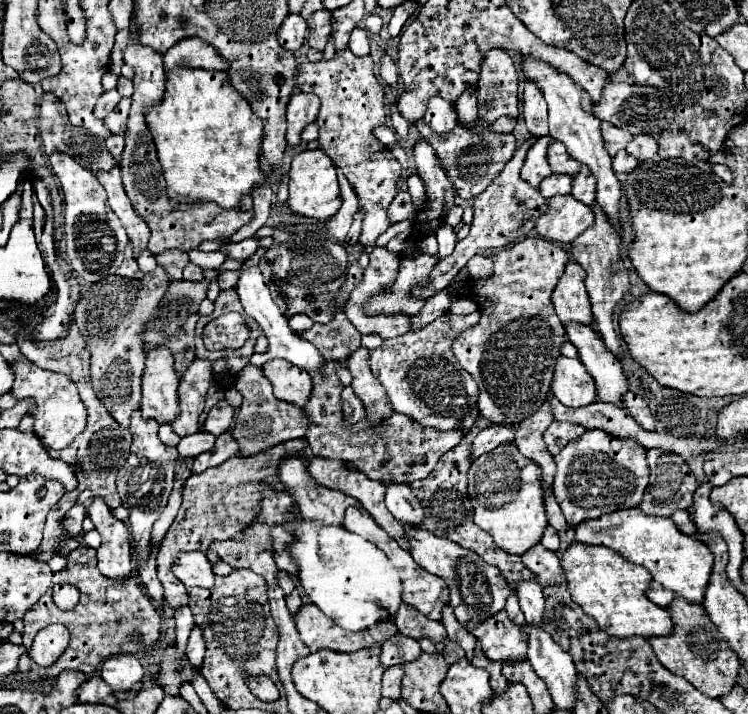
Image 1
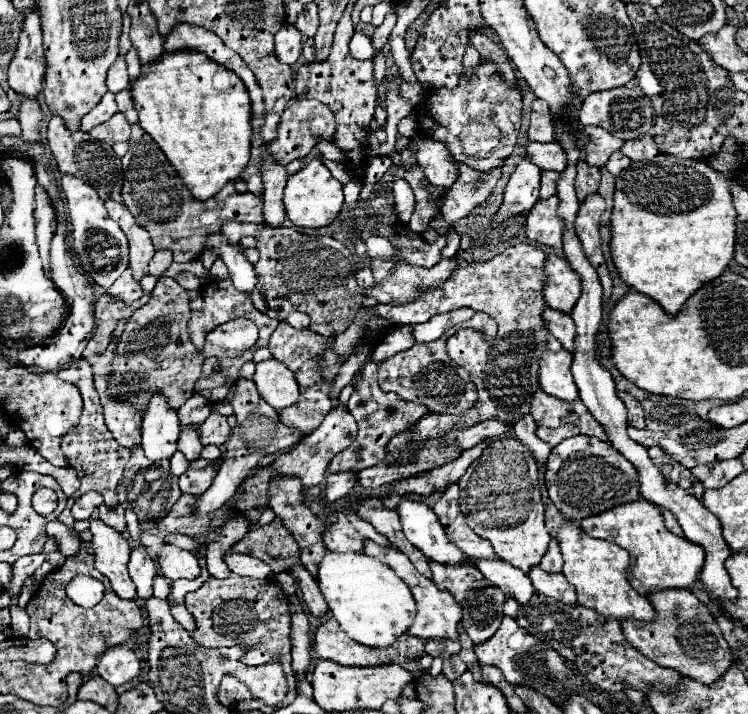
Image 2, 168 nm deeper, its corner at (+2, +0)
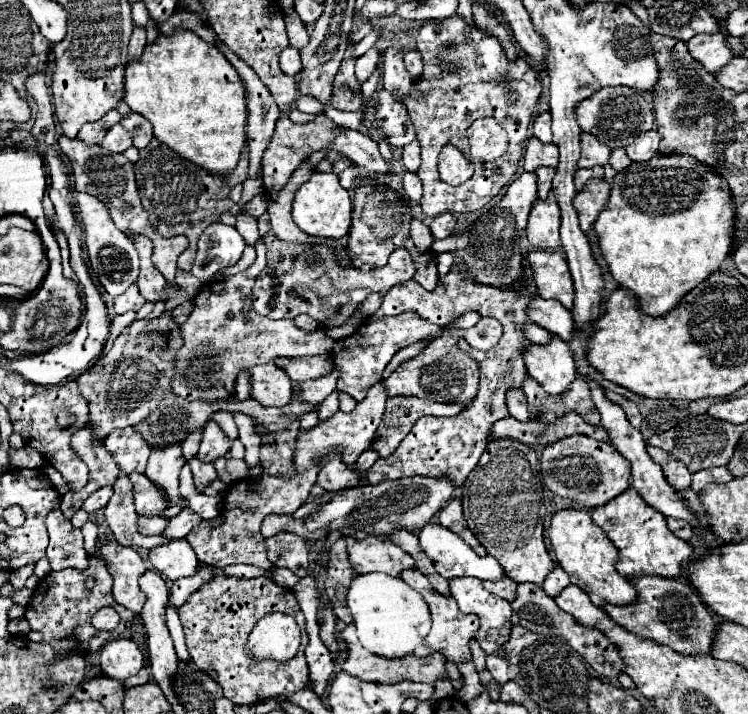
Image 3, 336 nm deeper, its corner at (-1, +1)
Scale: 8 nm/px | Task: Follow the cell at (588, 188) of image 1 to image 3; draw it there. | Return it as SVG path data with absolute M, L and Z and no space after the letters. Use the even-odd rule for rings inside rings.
M595 168L577 170L577 172L575 172L575 176L573 176L573 180L575 180L575 188L577 188L577 190L581 190L581 188L587 184L587 180L597 178L597 174L599 174L599 170L595 170Z

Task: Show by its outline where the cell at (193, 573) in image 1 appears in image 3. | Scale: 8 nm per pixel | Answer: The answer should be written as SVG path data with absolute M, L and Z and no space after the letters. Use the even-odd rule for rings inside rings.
M185 538L171 540L167 544L155 546L149 550L149 560L155 570L169 580L177 580L183 576L193 576L199 568L199 560Z

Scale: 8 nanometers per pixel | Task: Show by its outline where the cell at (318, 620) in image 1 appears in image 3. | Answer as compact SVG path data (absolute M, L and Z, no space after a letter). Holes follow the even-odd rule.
M345 630L341 634L349 646L349 658L343 662L343 670L359 680L367 680L367 682L375 682L375 684L397 684L403 680L411 680L411 682L429 682L435 684L439 678L447 678L447 670L445 670L445 658L435 652L427 658L417 658L417 656L407 656L407 658L399 658L399 660L389 660L383 656L375 656L371 652L367 652L359 640L355 638L355 630Z

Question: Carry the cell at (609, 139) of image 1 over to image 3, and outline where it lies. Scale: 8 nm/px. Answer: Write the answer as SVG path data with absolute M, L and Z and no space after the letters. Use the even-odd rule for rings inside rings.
M581 134L581 158L579 158L579 168L593 168L597 164L607 164L611 154L611 148L601 144L595 136L591 134Z

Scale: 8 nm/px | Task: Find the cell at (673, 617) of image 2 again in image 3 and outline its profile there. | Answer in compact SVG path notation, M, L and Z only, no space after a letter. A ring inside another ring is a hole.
M643 576L643 580L631 580L637 590L637 600L625 606L605 604L603 610L623 628L637 636L645 636L655 640L657 644L665 644L679 654L695 656L695 654L711 654L715 622L701 602L699 594L685 584L683 580L663 580L661 576Z

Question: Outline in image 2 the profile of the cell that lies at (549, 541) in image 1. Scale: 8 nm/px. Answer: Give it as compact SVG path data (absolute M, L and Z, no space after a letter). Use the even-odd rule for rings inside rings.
M556 539L550 541L548 551L544 553L544 557L540 561L540 567L544 567L544 571L550 571L550 573L562 571L562 553L558 549L558 541Z

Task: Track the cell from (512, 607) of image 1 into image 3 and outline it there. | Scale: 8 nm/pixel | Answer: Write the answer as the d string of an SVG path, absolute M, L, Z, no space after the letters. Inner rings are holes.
M511 578L495 580L495 582L485 580L485 582L483 582L483 588L487 588L491 594L495 594L495 596L499 596L499 598L503 598L503 600L513 602L513 598L515 598L515 590L517 590L517 582L513 582Z

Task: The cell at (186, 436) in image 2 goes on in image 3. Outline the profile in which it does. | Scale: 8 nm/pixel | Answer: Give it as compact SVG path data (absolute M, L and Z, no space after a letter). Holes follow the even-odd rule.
M197 458L189 460L187 464L189 464L191 470L193 470L195 486L197 486L197 488L207 488L207 484L211 484L211 480L217 480L217 472L215 472L213 464L205 464L205 462L197 460Z

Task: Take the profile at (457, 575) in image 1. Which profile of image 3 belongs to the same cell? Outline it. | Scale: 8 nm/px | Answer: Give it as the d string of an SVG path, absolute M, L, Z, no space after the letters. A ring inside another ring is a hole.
M453 578L453 580L449 580L449 584L451 584L451 596L457 600L461 612L479 616L481 626L477 632L477 642L481 644L481 648L487 654L503 656L505 654L503 646L509 640L509 632L511 632L511 604L507 600L497 598L491 592L487 592L483 588L481 580L477 580L477 578Z

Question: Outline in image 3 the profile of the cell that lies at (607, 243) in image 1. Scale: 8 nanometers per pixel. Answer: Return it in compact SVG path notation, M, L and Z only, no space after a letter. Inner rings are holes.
M591 180L591 184L587 184L587 188L583 188L581 192L575 194L573 206L579 214L579 226L583 232L591 230L595 218L605 208L605 204L609 200L609 188L611 186L605 180Z

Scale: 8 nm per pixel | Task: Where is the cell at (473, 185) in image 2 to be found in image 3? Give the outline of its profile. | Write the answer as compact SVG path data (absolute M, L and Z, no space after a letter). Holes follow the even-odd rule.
M449 212L443 214L443 216L433 218L433 222L429 226L429 230L431 230L431 234L433 234L435 240L443 240L443 238L451 236L453 228L455 228L455 216L449 214Z

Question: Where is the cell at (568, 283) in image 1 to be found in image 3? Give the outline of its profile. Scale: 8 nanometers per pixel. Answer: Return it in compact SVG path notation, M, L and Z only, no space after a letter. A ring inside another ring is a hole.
M533 250L529 252L533 280L541 298L559 300L567 310L573 308L573 280L567 260L559 252Z

